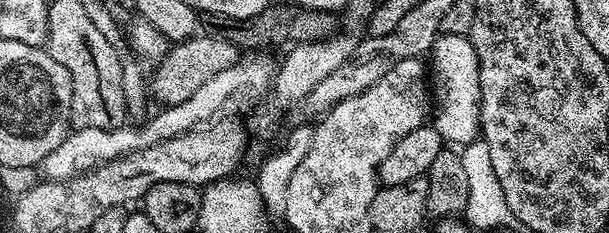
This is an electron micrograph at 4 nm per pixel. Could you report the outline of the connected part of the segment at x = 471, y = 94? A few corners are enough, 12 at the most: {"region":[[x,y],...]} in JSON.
{"region":[[467,35],[430,53],[434,126],[449,145],[480,130],[479,65]]}

